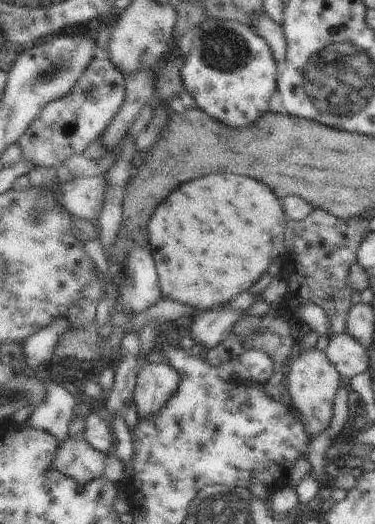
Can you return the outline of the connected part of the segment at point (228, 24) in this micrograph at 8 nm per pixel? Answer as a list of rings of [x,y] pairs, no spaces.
[[[210,18],[203,26],[196,27],[189,38],[189,51],[185,68],[184,81],[188,91],[198,101],[198,106],[233,128],[244,129],[253,122],[259,122],[263,114],[271,112],[271,98],[280,91],[280,74],[277,72],[277,57],[265,37],[254,27],[238,20]]]

